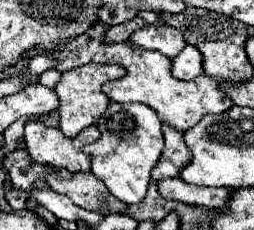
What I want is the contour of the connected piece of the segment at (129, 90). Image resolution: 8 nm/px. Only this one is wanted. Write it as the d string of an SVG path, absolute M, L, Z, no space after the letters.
M96 23L84 35L78 35L76 39L68 39L68 43L64 43L60 47L52 47L52 51L60 51L60 63L56 63L54 69L70 71L74 67L89 63L122 65L126 69L126 75L118 81L108 81L102 87L102 91L108 95L108 99L118 101L118 103L144 103L156 111L160 121L170 123L180 131L194 127L206 113L222 113L232 107L232 99L228 99L218 89L216 79L206 77L206 75L196 77L192 81L174 79L172 73L168 71L170 59L166 55L160 55L158 51L152 51L152 49L136 47L130 41L116 43L116 45L106 43L104 41L106 29L108 29L106 25Z

